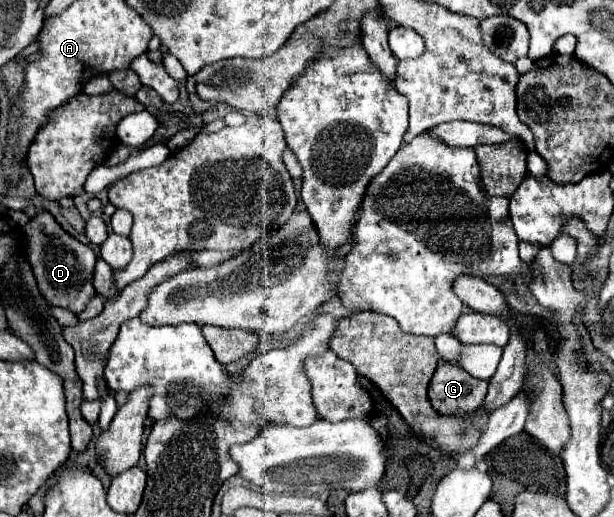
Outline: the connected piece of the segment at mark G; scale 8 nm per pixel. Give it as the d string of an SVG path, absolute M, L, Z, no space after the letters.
M448 362L440 364L428 388L432 408L440 414L474 412L486 398L488 382L470 376L464 368Z

